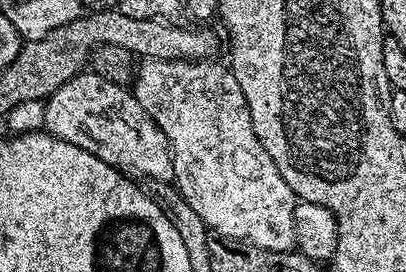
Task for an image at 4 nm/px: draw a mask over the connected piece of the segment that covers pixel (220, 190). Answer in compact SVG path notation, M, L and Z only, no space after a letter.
M147 58L137 63L132 93L170 141L176 189L192 212L213 233L239 238L268 252L289 254L298 245L294 210L299 199L256 140L236 76L216 63Z

